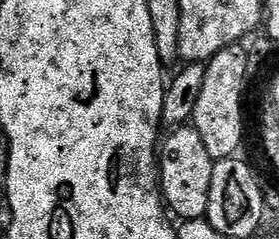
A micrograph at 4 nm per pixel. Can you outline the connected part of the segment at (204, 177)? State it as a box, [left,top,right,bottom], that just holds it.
[157,126,215,221]

